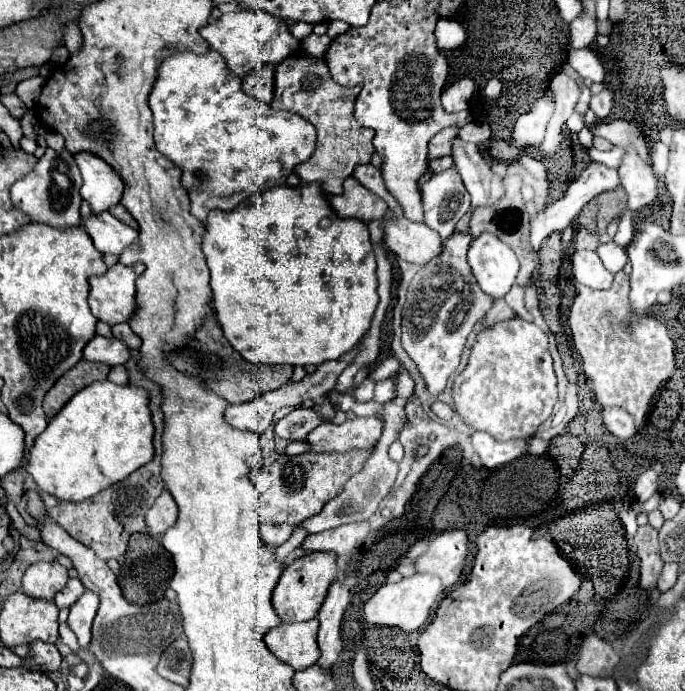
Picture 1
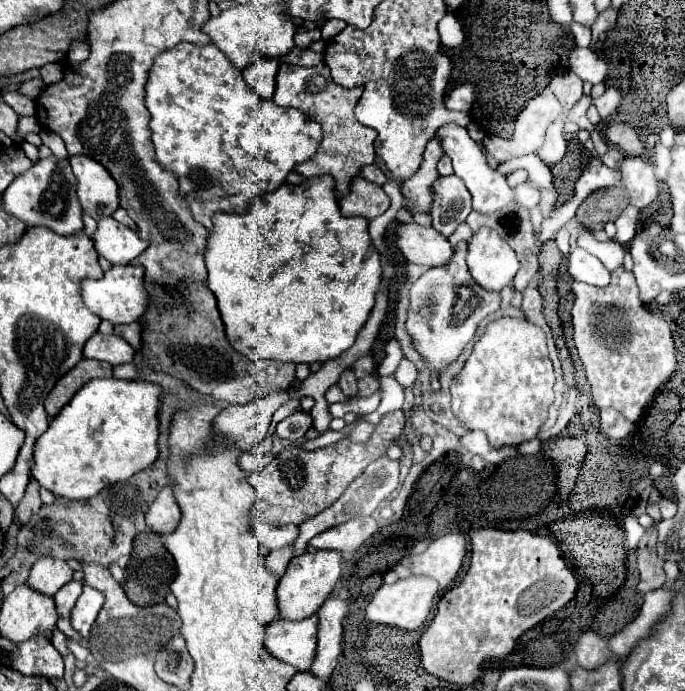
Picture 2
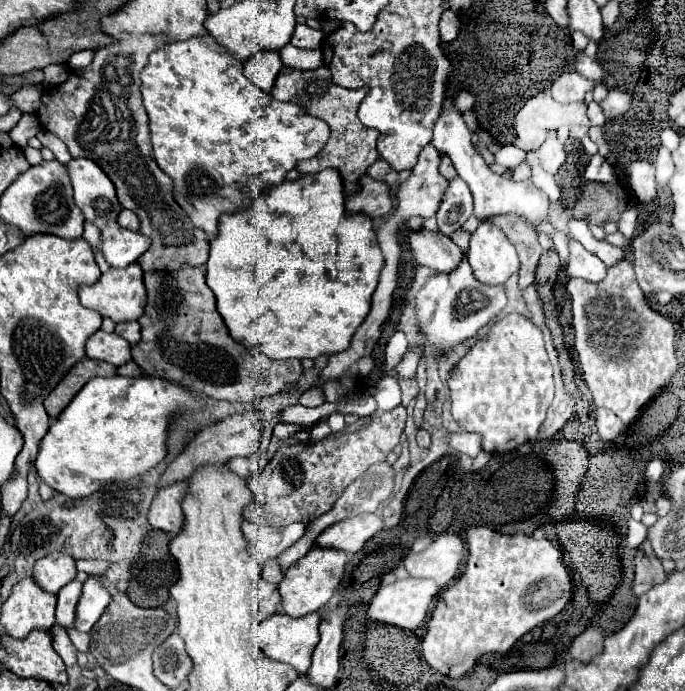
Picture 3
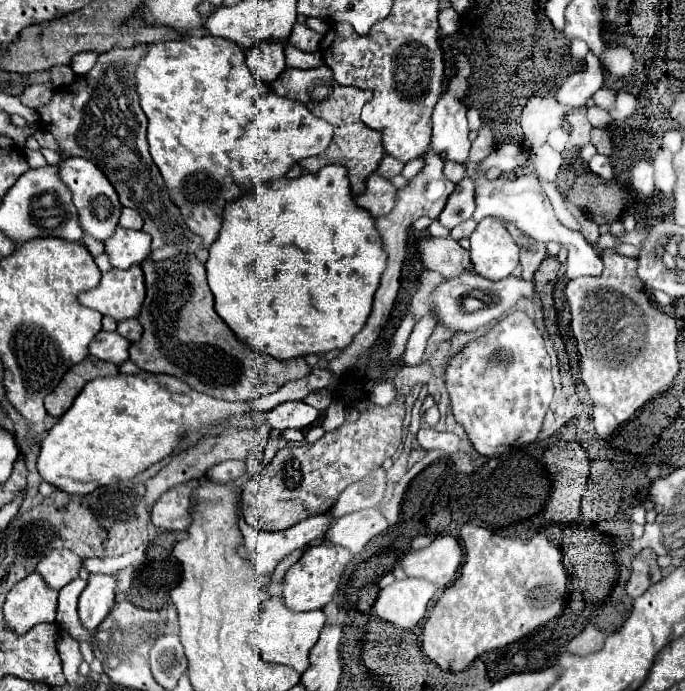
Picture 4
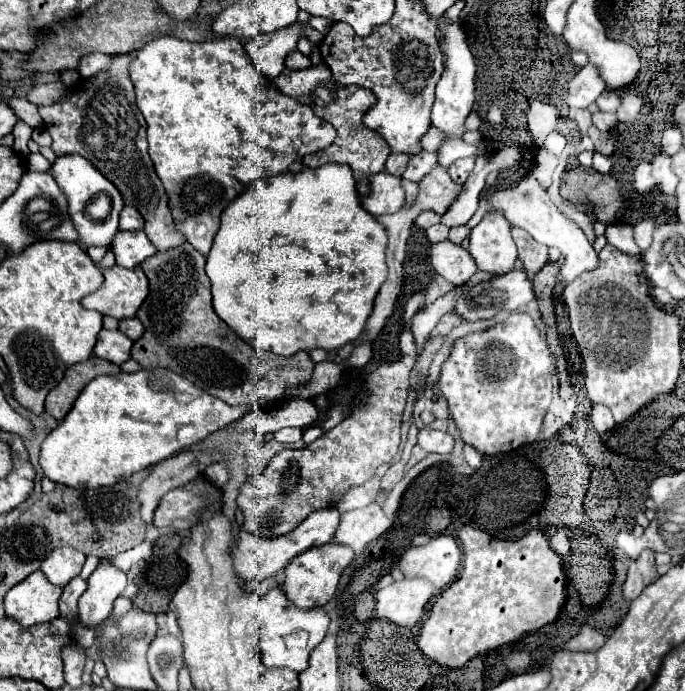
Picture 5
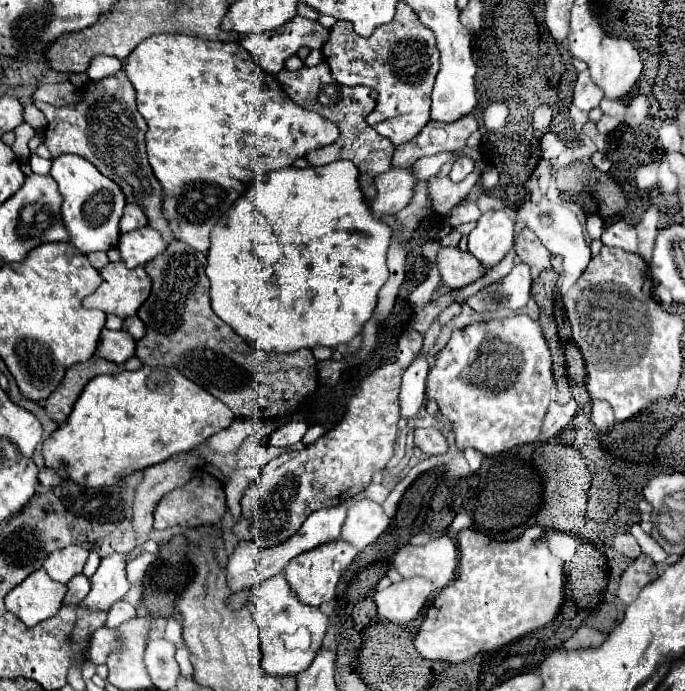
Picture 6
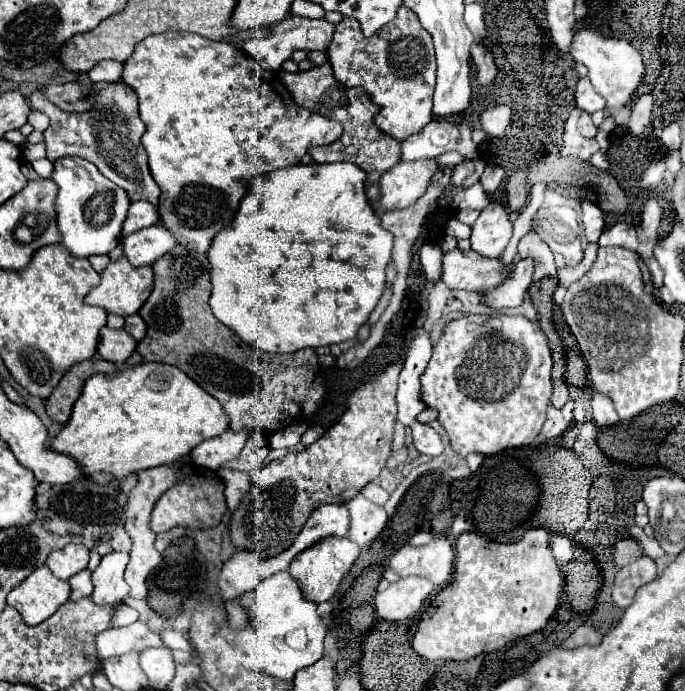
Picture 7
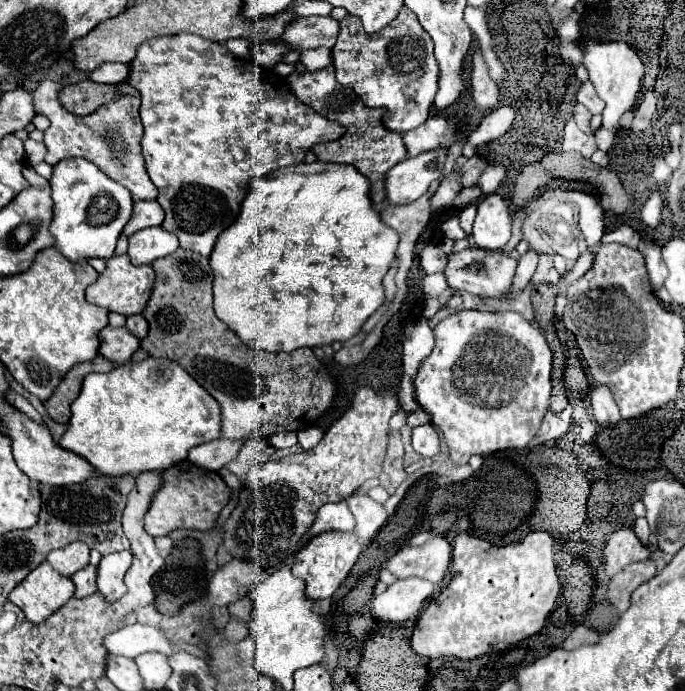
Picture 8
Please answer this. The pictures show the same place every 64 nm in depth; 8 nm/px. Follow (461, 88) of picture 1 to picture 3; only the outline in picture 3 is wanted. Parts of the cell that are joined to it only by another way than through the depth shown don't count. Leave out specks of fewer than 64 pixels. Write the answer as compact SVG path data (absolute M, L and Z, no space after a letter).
M460 90L460 92L456 92L452 104L454 104L454 108L458 108L460 112L466 112L466 110L472 108L472 104L474 104L474 96L472 96L468 90Z

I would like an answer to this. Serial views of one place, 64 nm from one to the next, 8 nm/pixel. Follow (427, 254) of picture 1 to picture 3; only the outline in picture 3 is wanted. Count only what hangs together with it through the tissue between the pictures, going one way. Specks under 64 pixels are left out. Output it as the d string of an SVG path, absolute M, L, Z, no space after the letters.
M426 228L410 232L408 246L412 258L436 272L450 272L462 260L462 250L444 234L430 232Z

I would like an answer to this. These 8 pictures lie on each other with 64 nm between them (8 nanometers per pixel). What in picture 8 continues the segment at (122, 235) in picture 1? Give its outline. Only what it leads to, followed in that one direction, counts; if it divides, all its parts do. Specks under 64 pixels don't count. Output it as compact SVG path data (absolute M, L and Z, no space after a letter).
M162 226L146 228L128 238L128 256L134 266L152 264L158 258L172 254L178 248L178 238L162 230Z

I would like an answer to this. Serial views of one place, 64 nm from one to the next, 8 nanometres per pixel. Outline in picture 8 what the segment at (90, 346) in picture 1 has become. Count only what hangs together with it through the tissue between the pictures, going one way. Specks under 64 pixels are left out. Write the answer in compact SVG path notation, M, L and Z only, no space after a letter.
M106 326L102 332L100 332L100 354L104 358L108 358L110 362L114 362L116 366L120 364L126 364L132 354L138 350L140 346L140 340L130 334L126 328L112 328L112 326Z

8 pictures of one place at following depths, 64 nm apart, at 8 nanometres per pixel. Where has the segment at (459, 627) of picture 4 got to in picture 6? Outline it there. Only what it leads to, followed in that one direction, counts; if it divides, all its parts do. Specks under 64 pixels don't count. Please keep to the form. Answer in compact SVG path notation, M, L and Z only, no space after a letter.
M532 526L518 540L508 542L466 528L458 534L458 548L458 576L432 602L414 642L424 658L458 664L478 652L490 652L532 634L554 620L564 603L563 562L549 550L540 526Z

